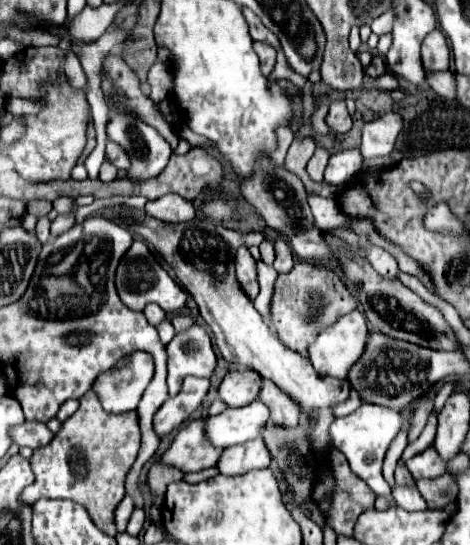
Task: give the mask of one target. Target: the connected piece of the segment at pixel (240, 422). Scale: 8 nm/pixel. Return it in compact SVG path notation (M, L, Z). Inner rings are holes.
M253 401L247 407L225 409L223 413L207 419L207 437L221 449L241 445L261 435L269 423L269 407Z

